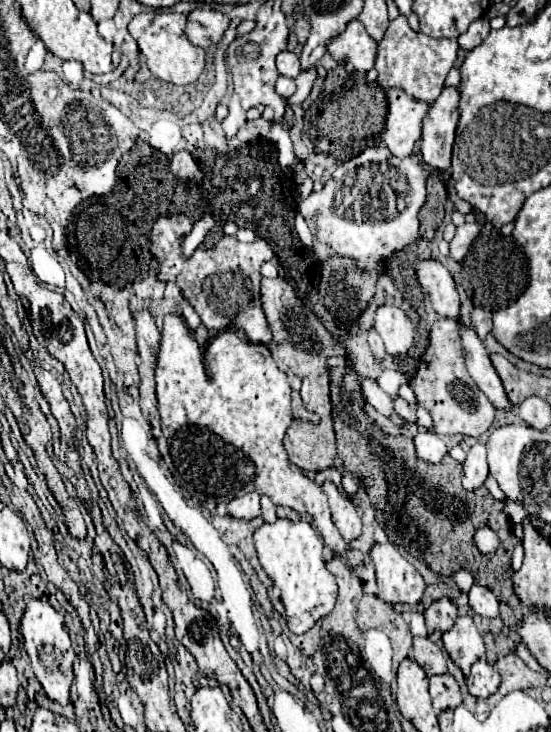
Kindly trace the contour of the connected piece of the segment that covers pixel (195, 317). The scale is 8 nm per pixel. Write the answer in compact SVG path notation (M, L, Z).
M182 295L180 297L180 303L182 308L182 315L185 318L186 323L191 330L196 330L201 324L201 319L199 318L199 315Z

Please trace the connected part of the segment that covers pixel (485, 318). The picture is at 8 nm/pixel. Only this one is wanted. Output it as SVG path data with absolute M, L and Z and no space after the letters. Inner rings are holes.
M473 308L473 312L471 312L471 324L477 330L481 340L485 340L485 336L491 332L492 316L493 312L483 310L483 308Z

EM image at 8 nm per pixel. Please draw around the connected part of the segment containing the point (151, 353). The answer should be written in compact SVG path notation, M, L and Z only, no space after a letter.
M141 310L135 314L135 330L137 330L137 344L141 356L141 366L139 366L141 410L143 416L151 422L151 426L159 428L161 418L157 412L157 396L155 396L155 366L157 366L157 348L161 342L161 334L149 310Z

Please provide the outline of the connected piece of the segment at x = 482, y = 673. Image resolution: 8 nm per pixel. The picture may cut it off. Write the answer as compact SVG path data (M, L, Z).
M479 660L473 664L471 674L467 678L469 694L477 696L477 698L487 698L487 696L495 694L495 690L499 688L499 682L501 682L501 676L495 670L495 664Z

